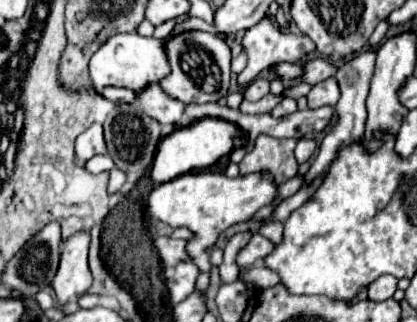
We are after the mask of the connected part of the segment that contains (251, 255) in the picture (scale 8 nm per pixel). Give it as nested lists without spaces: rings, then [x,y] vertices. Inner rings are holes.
[[[256,233],[256,235],[250,239],[250,243],[238,253],[236,261],[238,261],[240,267],[250,267],[250,265],[254,265],[256,261],[264,259],[266,255],[270,255],[272,251],[274,251],[274,243],[272,243],[270,239],[266,239],[266,237],[262,237],[262,235]]]

